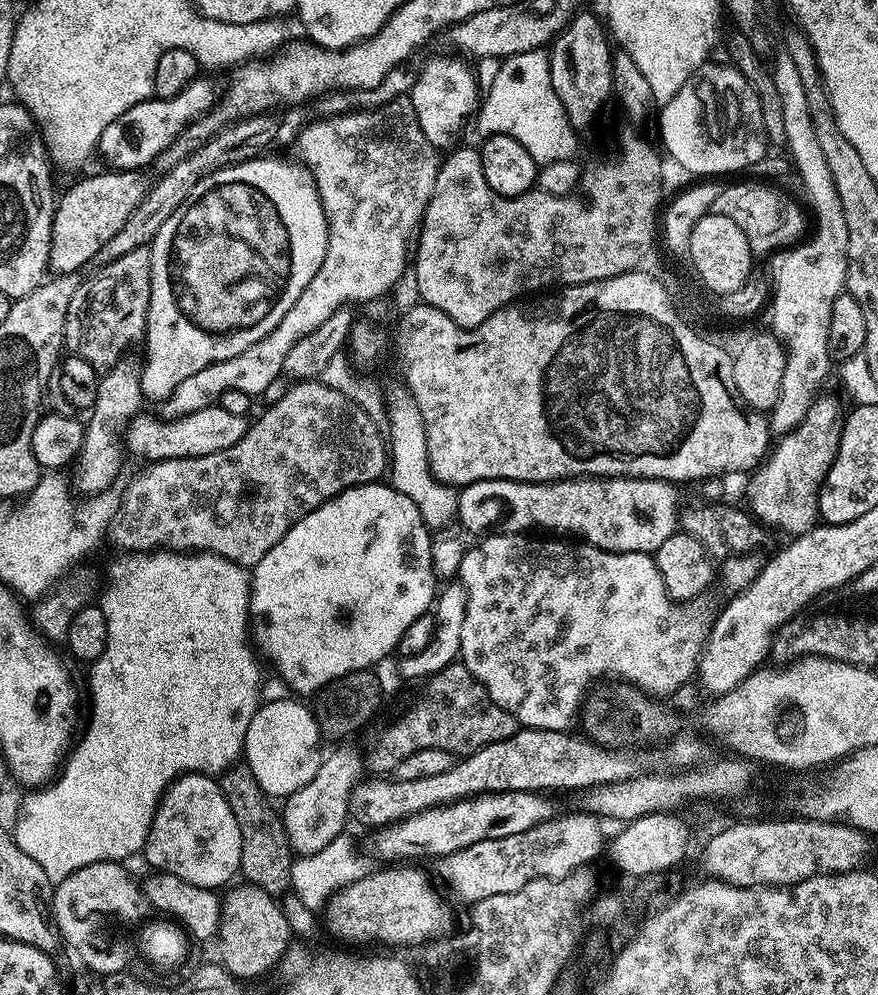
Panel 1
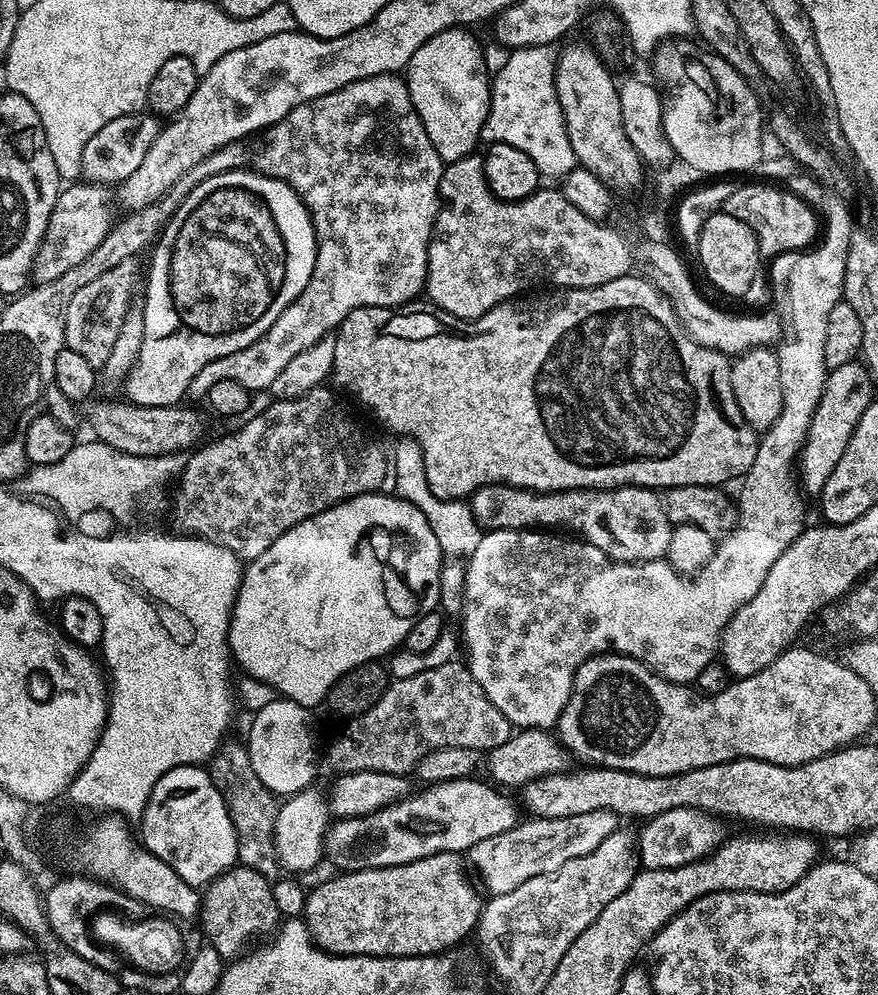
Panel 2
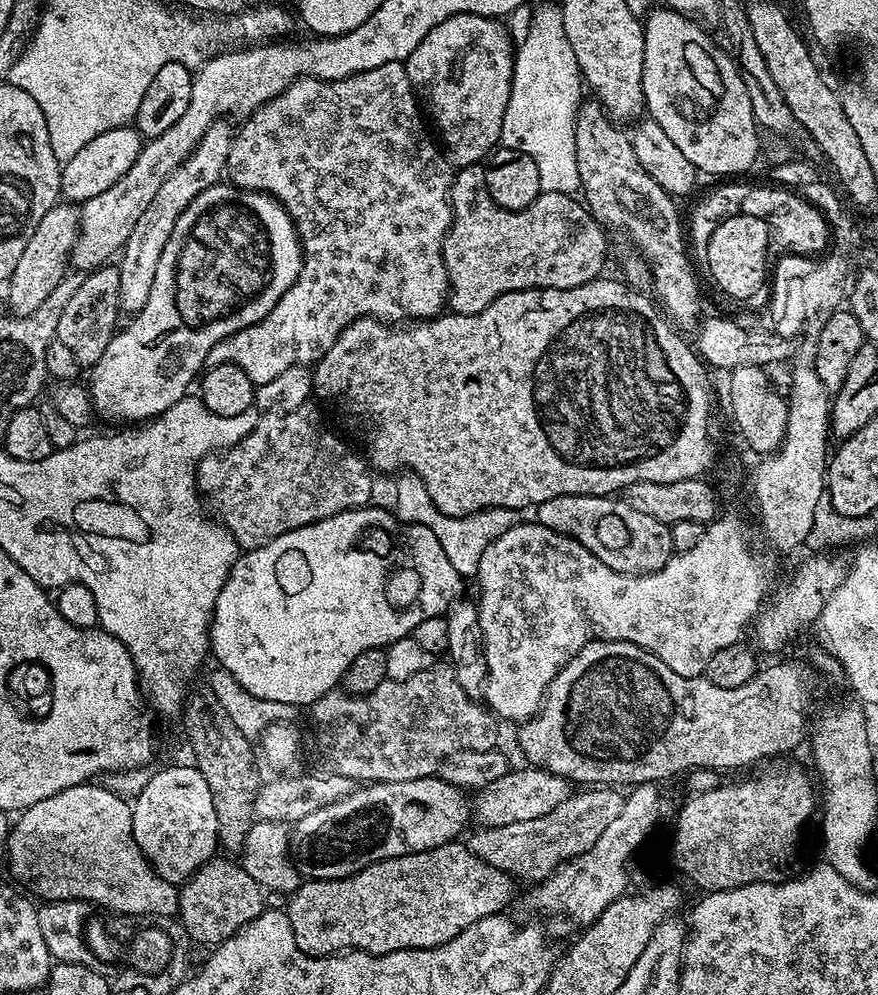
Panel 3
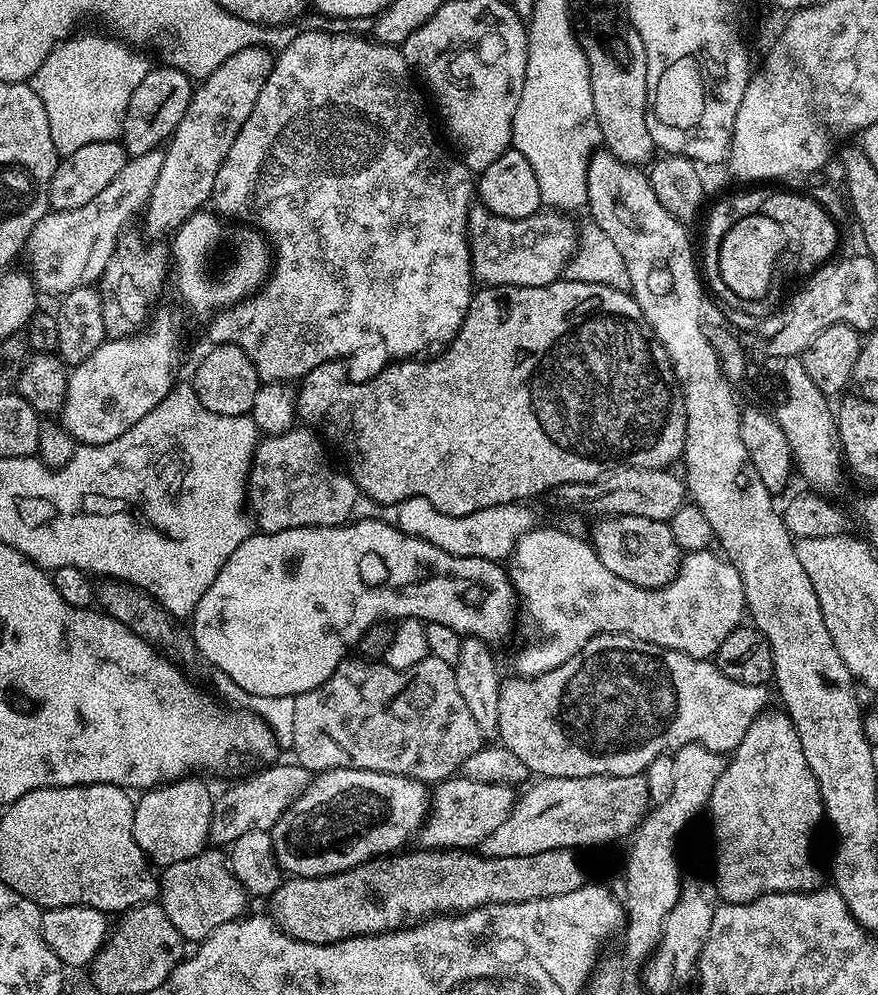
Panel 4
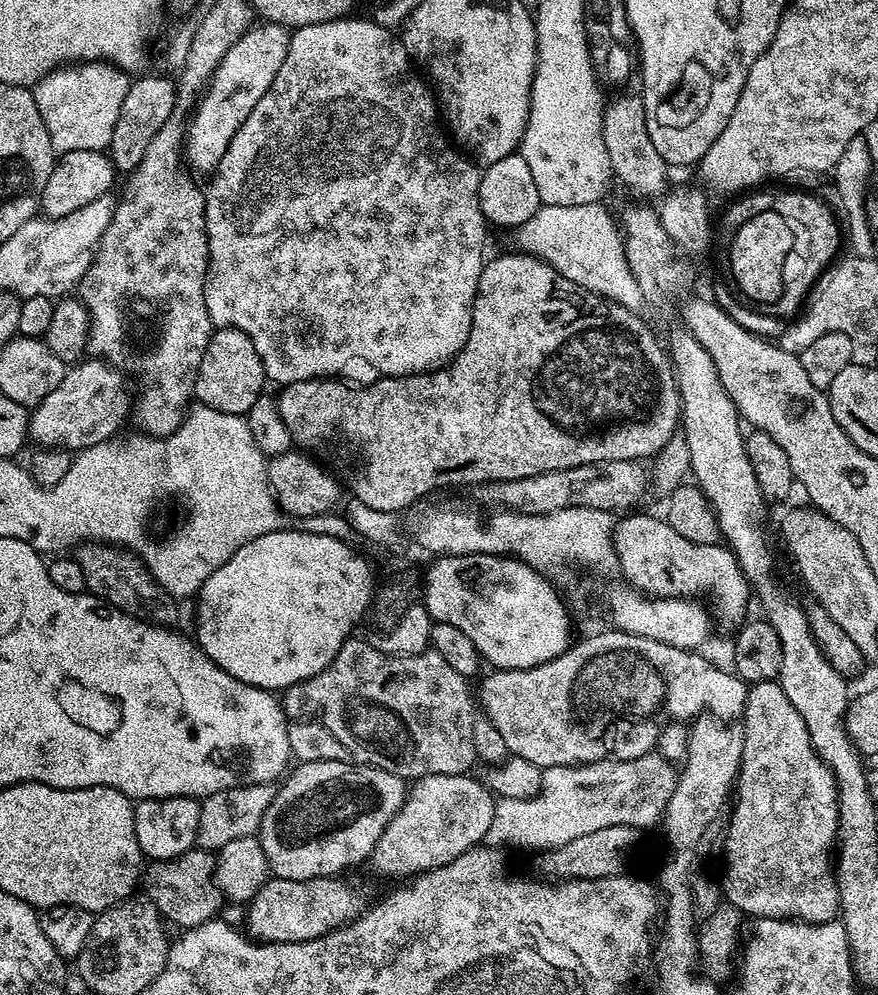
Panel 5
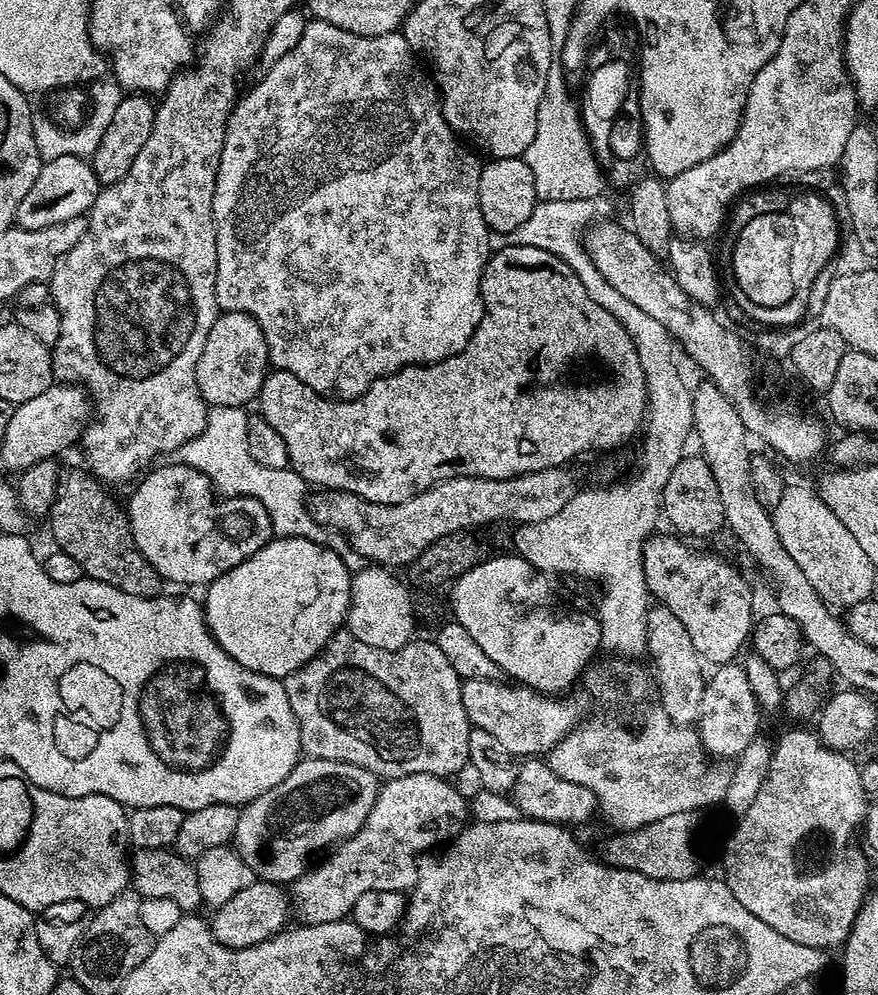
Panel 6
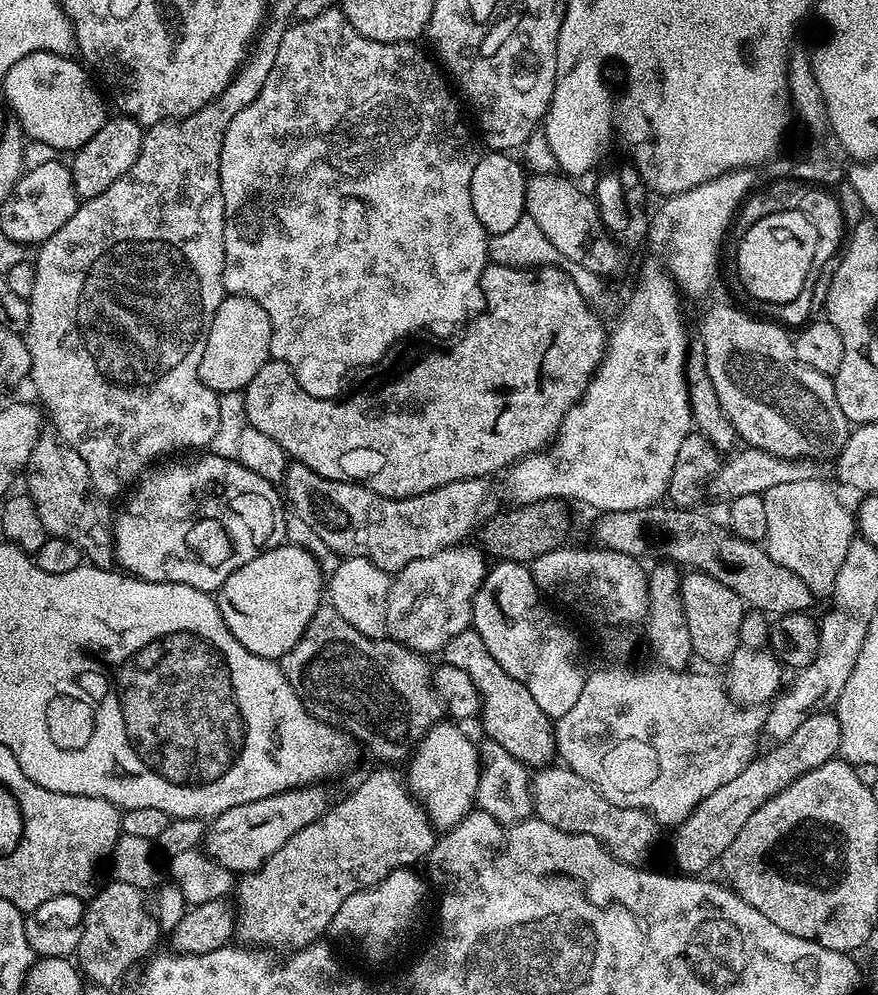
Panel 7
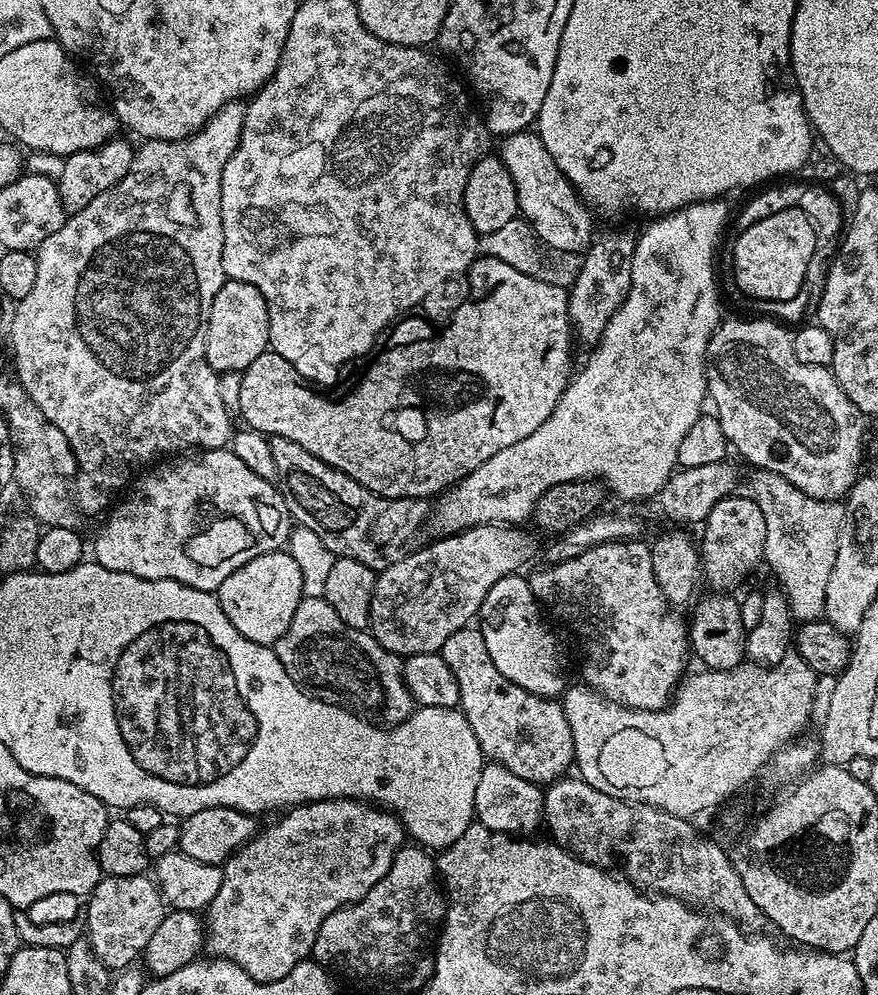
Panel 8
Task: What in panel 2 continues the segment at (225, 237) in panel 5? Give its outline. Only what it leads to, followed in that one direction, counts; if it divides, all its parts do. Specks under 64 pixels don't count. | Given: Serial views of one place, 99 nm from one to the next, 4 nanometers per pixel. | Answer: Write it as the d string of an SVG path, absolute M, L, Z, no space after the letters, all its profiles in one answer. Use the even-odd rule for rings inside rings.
M399 75L371 76L365 80L348 84L342 90L334 90L330 94L314 98L302 106L294 106L294 110L290 110L286 118L282 118L263 133L262 139L264 139L264 145L257 152L255 149L254 152L255 171L284 180L304 201L304 205L312 216L312 225L316 231L314 270L302 294L298 294L298 298L294 298L294 302L290 302L286 310L278 314L274 326L270 326L270 330L266 330L262 338L258 338L253 344L234 354L226 354L226 358L218 358L214 362L209 362L207 366L202 366L202 370L198 370L198 374L194 374L194 382L190 382L188 387L188 396L191 399L203 401L207 397L210 386L214 386L214 382L223 380L238 382L243 388L247 388L249 393L271 389L274 378L278 378L278 373L290 363L291 359L300 354L302 350L314 346L314 342L318 342L323 336L335 333L340 323L346 318L346 314L350 314L350 310L358 310L362 306L398 308L401 304L415 301L419 297L416 295L419 292L421 295L425 291L428 282L428 243L432 237L432 227L436 216L440 213L440 179L444 173L445 161L441 160L438 150L434 150L434 142L430 142L430 134L426 134L426 126L422 126L422 118L418 118L418 110L414 110L414 102L410 102L407 83Z

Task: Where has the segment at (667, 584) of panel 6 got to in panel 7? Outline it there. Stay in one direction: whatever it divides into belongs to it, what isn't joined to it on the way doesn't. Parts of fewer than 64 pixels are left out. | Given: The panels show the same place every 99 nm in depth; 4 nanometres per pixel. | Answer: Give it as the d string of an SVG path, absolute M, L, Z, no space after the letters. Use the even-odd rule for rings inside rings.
M688 570L680 582L680 596L684 603L686 624L690 630L690 642L697 657L722 665L730 661L741 647L740 627L746 604L740 596L702 571Z

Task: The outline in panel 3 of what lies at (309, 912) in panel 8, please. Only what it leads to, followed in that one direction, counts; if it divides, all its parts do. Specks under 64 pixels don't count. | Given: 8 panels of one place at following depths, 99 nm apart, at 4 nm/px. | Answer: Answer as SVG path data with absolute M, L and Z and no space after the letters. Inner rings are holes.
M535 766L513 767L502 778L494 778L490 786L480 789L470 800L470 812L481 829L510 826L514 822L530 822L530 818L542 818L562 806L574 794L572 781L558 774Z

